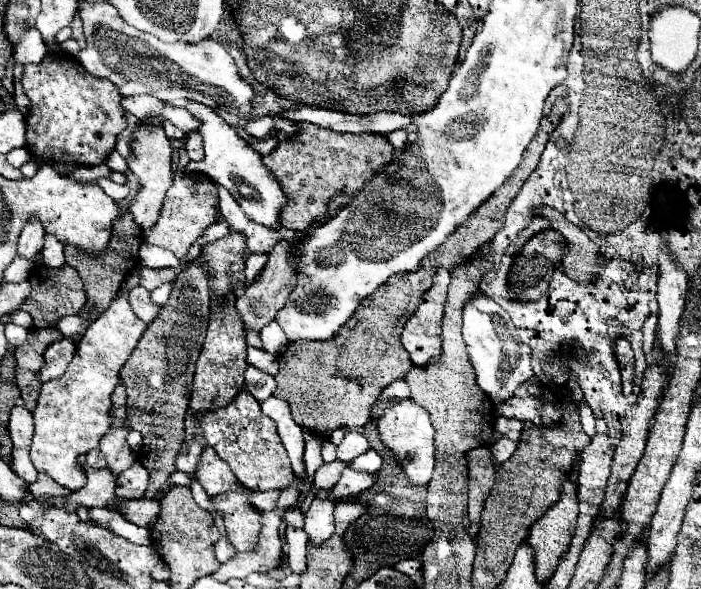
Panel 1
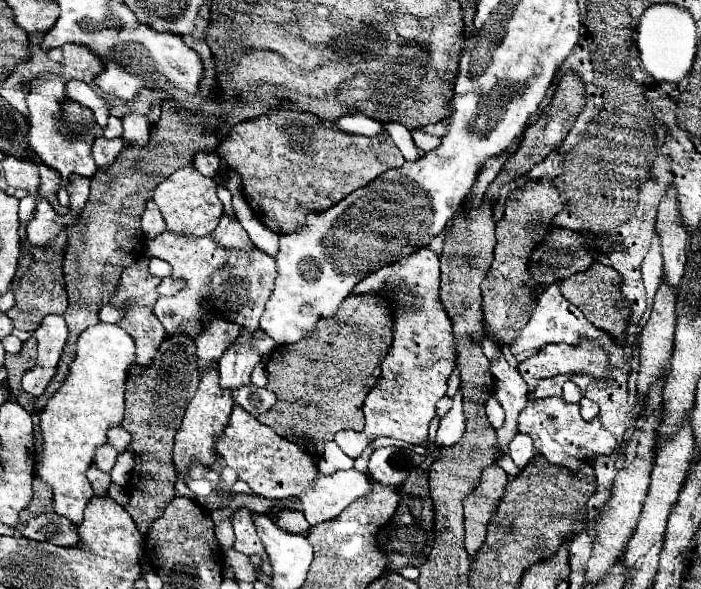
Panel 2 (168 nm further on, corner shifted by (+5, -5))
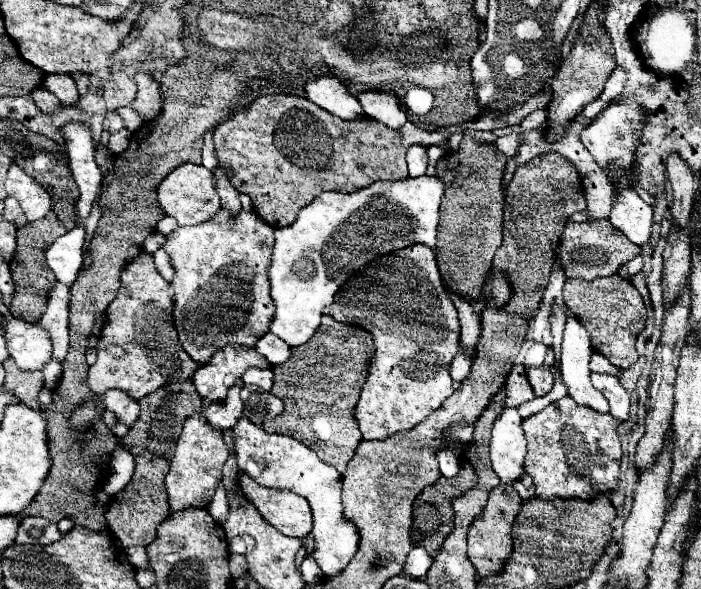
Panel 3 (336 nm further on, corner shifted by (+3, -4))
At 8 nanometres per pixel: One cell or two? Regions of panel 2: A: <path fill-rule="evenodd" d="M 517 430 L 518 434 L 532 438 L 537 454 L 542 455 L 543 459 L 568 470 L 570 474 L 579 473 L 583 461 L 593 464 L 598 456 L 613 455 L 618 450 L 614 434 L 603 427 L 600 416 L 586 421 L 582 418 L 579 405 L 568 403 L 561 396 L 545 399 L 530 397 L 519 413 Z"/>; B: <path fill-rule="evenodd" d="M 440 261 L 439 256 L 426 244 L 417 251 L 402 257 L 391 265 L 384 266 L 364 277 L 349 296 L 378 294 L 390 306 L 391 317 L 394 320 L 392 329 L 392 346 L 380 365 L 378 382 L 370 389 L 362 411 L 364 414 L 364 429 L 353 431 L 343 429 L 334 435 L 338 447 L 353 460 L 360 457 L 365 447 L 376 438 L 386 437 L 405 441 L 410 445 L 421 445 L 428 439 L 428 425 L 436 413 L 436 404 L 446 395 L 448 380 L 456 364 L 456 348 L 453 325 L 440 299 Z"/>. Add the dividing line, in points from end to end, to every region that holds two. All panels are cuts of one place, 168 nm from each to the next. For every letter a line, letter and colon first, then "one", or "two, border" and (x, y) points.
A: one
B: one

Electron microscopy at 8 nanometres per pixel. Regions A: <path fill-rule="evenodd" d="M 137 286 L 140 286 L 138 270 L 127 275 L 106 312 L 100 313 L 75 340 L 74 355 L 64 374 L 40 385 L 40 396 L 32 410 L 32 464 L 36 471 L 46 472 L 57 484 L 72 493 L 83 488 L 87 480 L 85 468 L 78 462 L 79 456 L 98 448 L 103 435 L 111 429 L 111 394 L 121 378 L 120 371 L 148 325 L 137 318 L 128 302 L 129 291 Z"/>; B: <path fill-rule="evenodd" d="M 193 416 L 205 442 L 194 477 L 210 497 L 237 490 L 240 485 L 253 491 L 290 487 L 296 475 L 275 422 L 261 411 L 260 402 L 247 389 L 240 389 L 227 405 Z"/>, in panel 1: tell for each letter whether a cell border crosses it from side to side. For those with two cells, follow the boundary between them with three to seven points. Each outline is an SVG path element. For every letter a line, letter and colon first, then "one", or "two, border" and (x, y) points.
A: one
B: two, border (205, 444), (209, 445), (226, 462), (240, 484)

